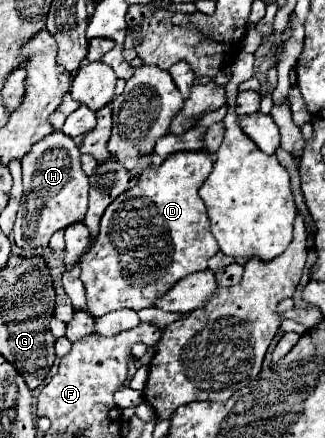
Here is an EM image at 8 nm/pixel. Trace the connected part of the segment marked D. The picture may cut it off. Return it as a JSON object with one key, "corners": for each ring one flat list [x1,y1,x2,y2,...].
{"corners":[[205,149,173,153,161,165,147,167,137,183,107,207,101,217,99,237,81,257,81,281,87,291,87,309,93,317,101,317,123,307,135,311,155,307,155,301,163,297,179,279,207,269,207,261,219,251,219,245,211,233,207,209,205,203,201,203,197,189,205,181,211,167,213,159]]}

